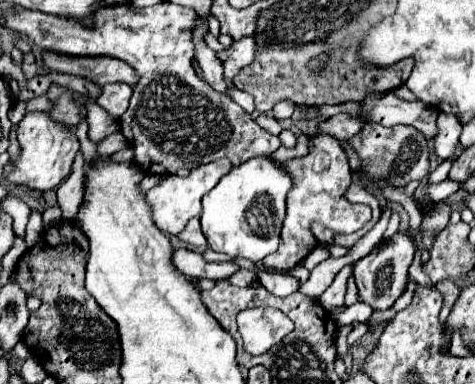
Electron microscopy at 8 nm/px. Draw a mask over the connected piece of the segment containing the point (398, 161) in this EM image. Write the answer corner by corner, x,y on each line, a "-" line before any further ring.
366,122
348,144
356,150
362,164
362,170
356,172
358,180
376,192
382,192
386,186
404,188
410,182
426,178
430,172
430,144
426,136
412,126
384,128
376,122

